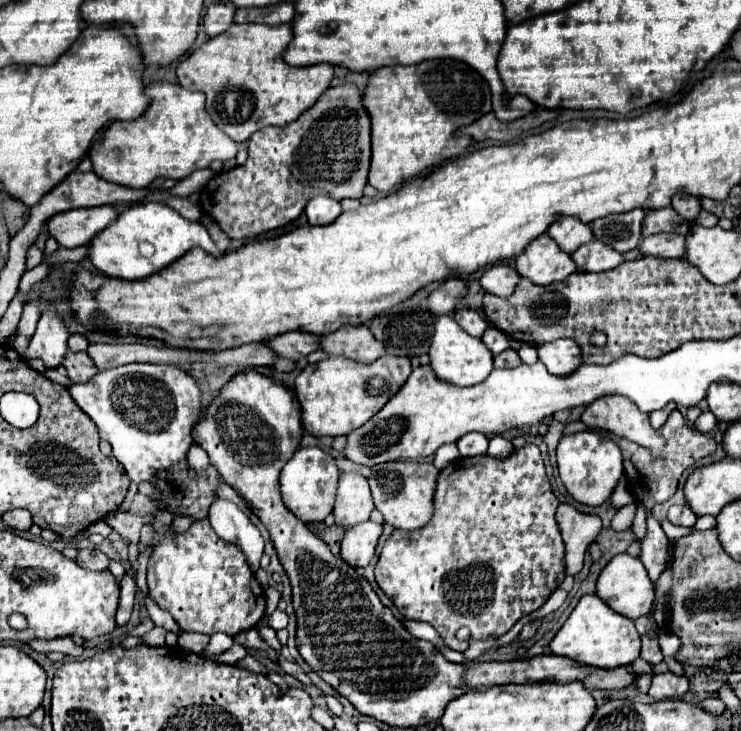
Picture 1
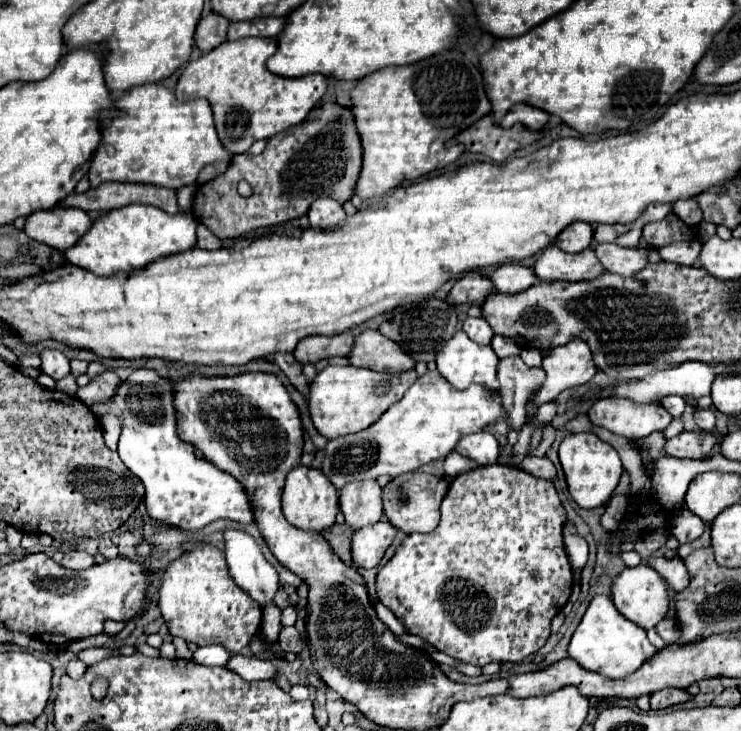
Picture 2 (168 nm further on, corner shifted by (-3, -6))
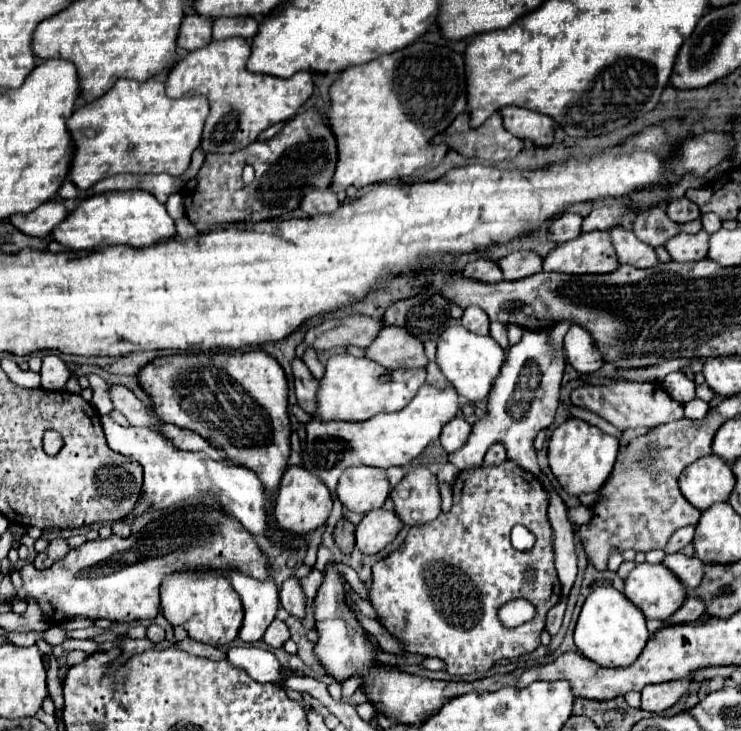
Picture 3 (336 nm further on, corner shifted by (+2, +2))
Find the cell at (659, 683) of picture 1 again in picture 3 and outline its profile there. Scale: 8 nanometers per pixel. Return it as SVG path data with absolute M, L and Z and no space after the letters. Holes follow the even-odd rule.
M670 680L662 684L650 684L642 690L642 710L650 712L662 712L670 706L674 706L686 692L688 692L690 680Z

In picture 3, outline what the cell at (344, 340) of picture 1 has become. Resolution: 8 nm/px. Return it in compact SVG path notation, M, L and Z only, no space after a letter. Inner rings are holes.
M382 326L366 348L366 358L386 368L420 368L428 364L422 342L398 326Z

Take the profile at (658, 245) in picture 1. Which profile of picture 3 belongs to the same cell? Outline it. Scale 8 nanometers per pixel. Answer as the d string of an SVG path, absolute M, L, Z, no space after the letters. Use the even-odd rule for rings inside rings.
M700 230L698 234L686 234L680 232L678 236L672 236L664 246L672 260L676 262L694 262L702 260L708 254L708 232Z

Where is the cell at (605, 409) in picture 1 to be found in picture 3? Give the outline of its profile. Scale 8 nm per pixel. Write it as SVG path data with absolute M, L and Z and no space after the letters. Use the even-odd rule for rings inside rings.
M618 382L610 386L582 386L576 388L570 396L572 404L578 408L586 408L600 418L614 424L618 430L638 428L638 426L656 426L680 420L684 416L684 406L680 402L674 402L660 384L652 382Z

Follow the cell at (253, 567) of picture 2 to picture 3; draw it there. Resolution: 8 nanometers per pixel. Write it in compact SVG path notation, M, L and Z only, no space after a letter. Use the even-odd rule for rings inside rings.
M228 570L228 578L234 590L240 594L244 604L244 624L240 628L240 638L244 642L256 642L266 632L268 624L276 616L278 608L278 588L272 578L254 580L242 570Z

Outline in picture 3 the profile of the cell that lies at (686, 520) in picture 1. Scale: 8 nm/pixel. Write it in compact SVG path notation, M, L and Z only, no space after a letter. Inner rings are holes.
M696 526L678 528L678 530L672 534L672 538L670 538L670 542L668 542L668 546L666 546L666 550L664 550L664 552L666 552L666 554L672 554L672 552L682 550L686 544L690 544L690 542L692 542L694 532L696 532Z

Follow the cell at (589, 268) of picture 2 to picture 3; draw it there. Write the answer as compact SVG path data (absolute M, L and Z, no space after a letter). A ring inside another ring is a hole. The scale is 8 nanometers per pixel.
M588 232L556 246L544 258L544 272L566 274L604 274L614 272L618 260L608 232Z

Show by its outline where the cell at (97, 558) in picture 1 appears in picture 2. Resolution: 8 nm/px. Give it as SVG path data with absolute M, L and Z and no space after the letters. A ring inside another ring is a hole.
M73 550L73 552L67 552L59 564L61 564L63 568L71 568L71 570L85 570L85 568L89 568L91 564L95 564L95 560L93 560L93 556L87 554L87 552L77 552L77 550Z

